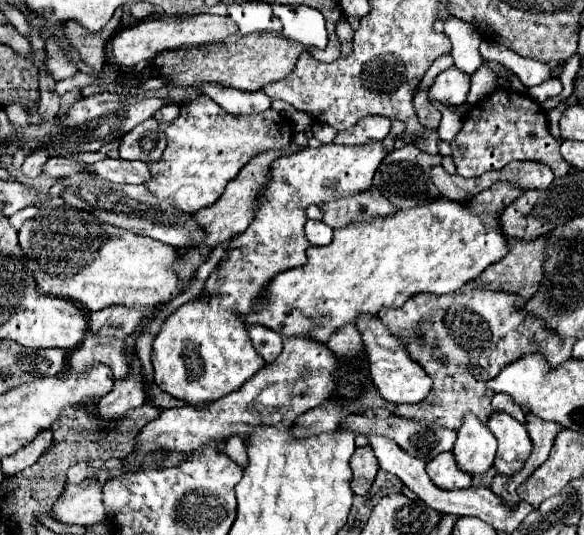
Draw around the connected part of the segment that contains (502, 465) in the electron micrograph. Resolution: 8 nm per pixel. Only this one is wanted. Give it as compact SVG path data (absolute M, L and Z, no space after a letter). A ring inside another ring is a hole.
M495 412L489 418L487 428L499 442L495 456L495 470L503 476L519 472L533 448L533 442L529 440L525 426L505 412Z

